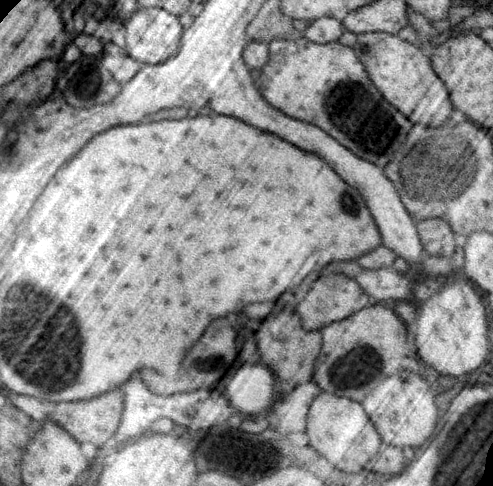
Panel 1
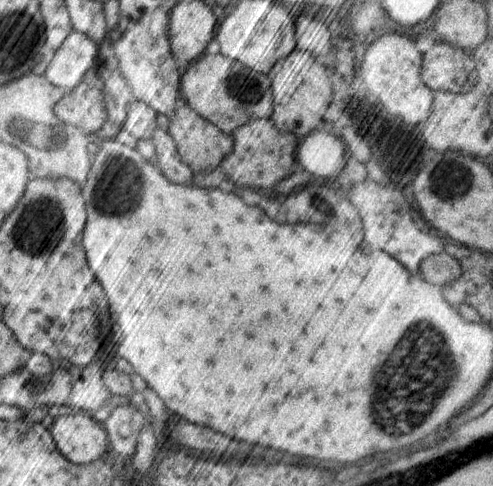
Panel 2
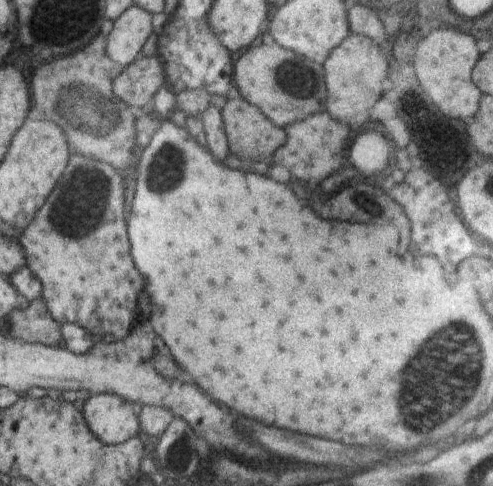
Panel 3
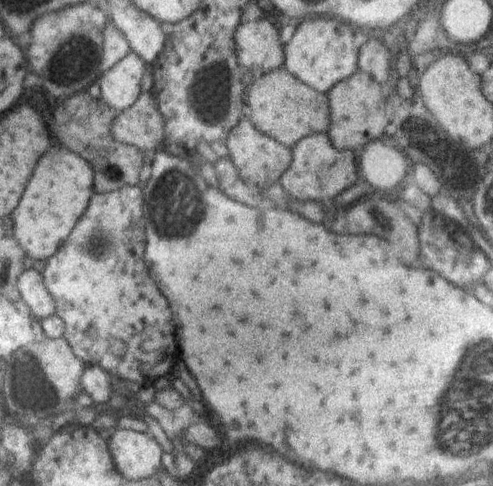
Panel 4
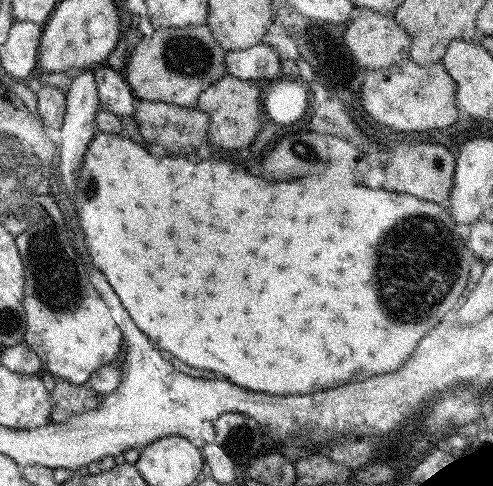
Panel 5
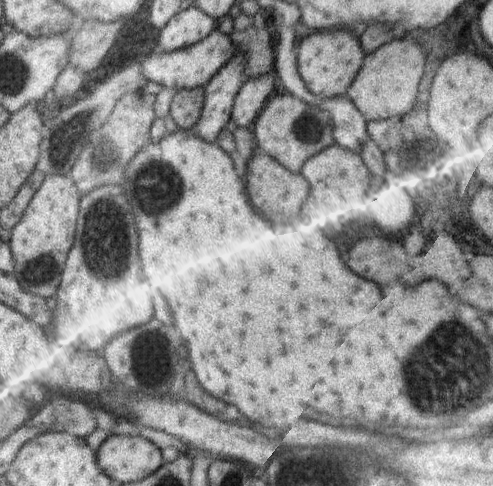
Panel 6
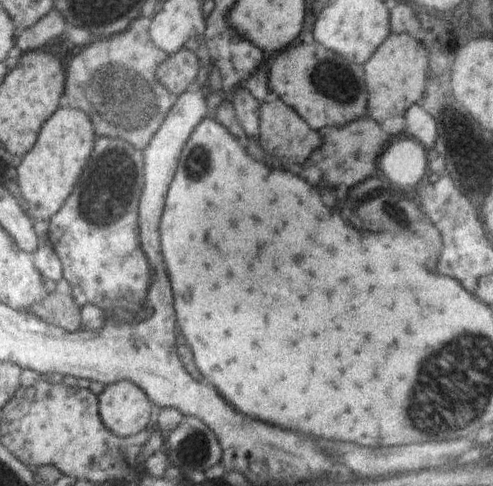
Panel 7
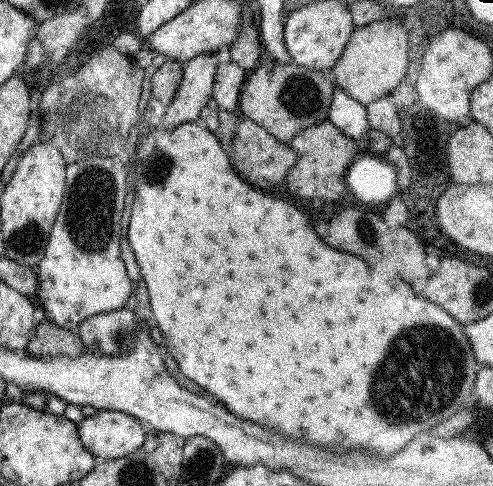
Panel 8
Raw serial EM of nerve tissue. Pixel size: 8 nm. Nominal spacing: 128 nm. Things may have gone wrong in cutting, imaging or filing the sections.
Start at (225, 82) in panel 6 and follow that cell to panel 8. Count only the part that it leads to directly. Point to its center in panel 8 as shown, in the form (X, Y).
(197, 89)

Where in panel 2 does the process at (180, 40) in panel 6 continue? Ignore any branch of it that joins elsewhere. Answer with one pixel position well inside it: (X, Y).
(77, 55)

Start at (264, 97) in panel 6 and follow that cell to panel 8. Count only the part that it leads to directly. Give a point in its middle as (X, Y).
(229, 81)

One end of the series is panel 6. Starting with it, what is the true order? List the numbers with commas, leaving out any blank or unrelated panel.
6, 8, 5, 1, 7, 3, 2, 4

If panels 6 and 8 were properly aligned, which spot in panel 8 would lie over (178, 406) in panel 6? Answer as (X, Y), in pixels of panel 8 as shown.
(157, 386)

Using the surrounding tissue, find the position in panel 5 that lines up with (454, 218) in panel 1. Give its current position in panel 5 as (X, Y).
(19, 114)

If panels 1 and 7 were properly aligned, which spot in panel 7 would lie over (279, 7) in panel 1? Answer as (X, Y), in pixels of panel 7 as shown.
(46, 313)

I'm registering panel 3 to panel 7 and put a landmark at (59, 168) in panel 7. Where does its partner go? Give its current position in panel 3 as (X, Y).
(29, 185)

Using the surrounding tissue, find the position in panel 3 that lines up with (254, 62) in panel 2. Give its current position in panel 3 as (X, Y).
(306, 50)

